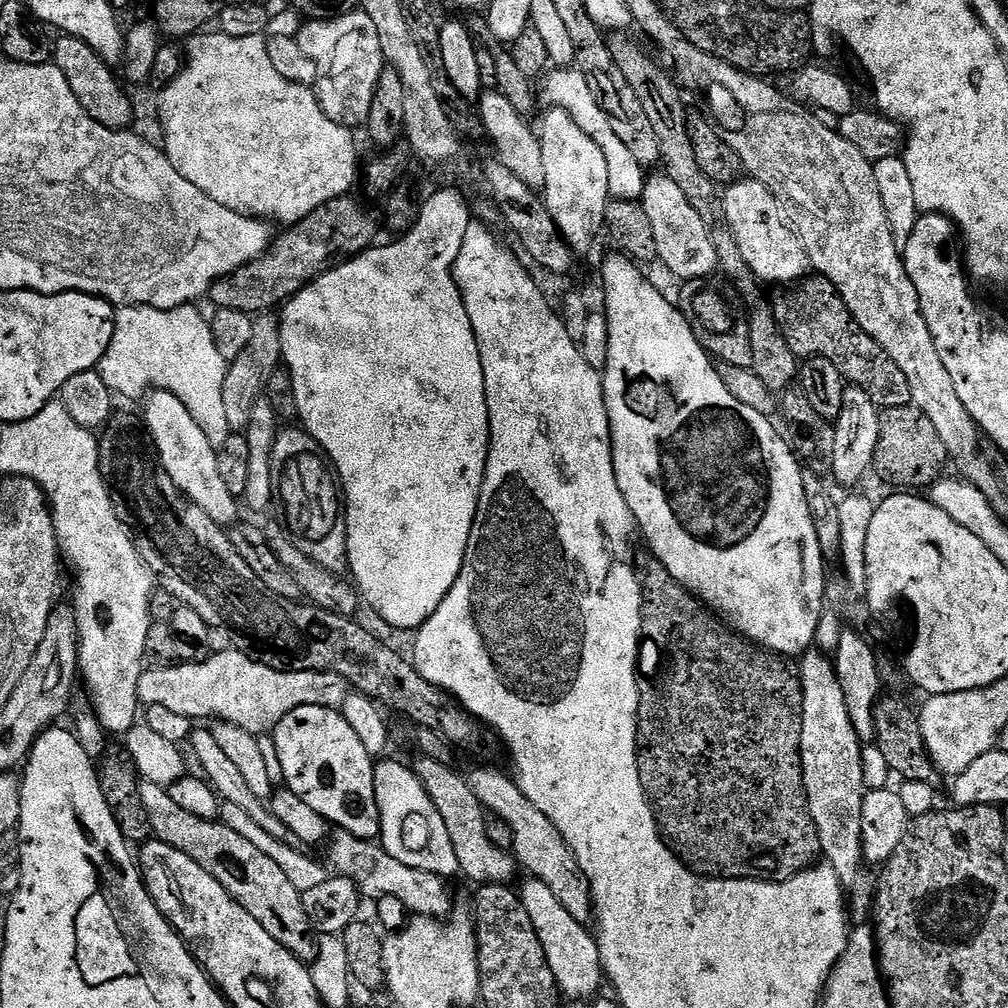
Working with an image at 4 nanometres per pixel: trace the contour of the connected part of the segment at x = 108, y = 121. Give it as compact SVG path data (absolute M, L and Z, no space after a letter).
M57 35L54 40L54 63L62 74L66 74L66 82L70 82L70 90L74 90L74 98L82 102L86 114L107 128L127 129L132 120L132 104L126 93L120 89L121 81L111 67L105 64L103 58L97 54L86 42L73 36Z

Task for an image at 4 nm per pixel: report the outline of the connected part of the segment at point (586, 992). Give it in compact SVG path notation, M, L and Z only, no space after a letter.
M535 878L525 879L525 884L518 888L520 901L526 906L526 914L530 914L530 922L534 922L534 930L538 934L538 942L542 942L542 950L546 954L546 962L550 962L550 970L554 974L556 984L561 993L570 996L588 996L592 998L597 995L600 983L605 983L604 967L600 964L600 951L596 945L596 937L591 931L584 929L585 925L562 906L558 898L554 896L553 890L546 886L545 882Z

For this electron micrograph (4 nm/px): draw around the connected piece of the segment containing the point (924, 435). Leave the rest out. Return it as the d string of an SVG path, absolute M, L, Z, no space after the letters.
M915 406L907 408L885 408L880 415L880 433L874 463L874 472L881 476L888 484L897 484L900 490L916 490L919 484L931 486L945 475L944 467L949 467L950 457L948 448L942 442L938 430L934 430L934 422L922 414L922 410Z

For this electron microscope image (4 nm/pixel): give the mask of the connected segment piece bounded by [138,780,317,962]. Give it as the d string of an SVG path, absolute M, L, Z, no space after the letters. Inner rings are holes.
M144 780L139 783L138 792L142 806L150 818L155 839L168 846L174 846L176 850L180 850L187 857L192 858L248 911L250 918L254 918L254 922L261 924L262 930L266 930L266 934L270 934L270 938L274 938L274 942L278 942L286 950L290 950L290 954L294 954L305 962L316 959L317 933L312 927L310 918L306 918L306 910L302 906L302 893L290 883L286 872L272 858L267 857L262 850L258 850L252 842L243 838L242 834L238 834L236 830L231 830L223 824L223 821L197 818L194 814L187 813L182 806L177 805L170 798L163 785Z

